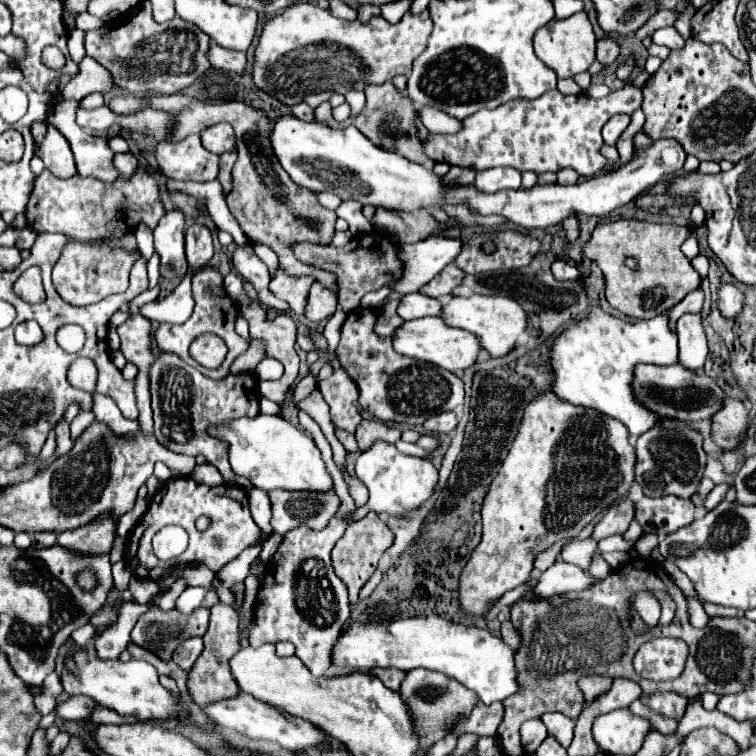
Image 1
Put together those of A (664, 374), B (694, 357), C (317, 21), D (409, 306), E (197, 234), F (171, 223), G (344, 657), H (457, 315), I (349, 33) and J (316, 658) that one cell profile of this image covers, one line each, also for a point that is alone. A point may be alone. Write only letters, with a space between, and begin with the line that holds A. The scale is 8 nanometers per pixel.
A
B
C I
D
E
F
G
H
J

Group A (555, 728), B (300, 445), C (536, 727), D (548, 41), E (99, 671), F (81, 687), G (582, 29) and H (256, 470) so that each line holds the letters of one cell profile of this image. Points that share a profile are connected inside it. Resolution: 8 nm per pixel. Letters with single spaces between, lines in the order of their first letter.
A
B H
C
D G
E F

